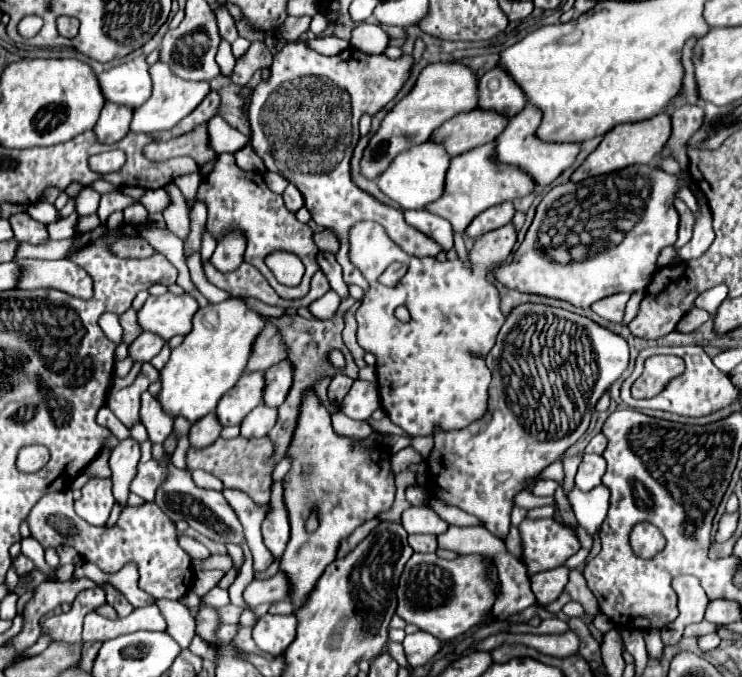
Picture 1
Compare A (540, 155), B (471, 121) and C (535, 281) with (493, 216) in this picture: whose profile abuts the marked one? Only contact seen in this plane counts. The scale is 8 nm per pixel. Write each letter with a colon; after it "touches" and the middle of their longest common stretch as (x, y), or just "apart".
A: apart
B: apart
C: apart

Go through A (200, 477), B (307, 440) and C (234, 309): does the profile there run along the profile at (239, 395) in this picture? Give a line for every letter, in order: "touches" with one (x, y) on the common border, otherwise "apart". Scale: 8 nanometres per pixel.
A: apart
B: apart
C: touches (229, 389)

